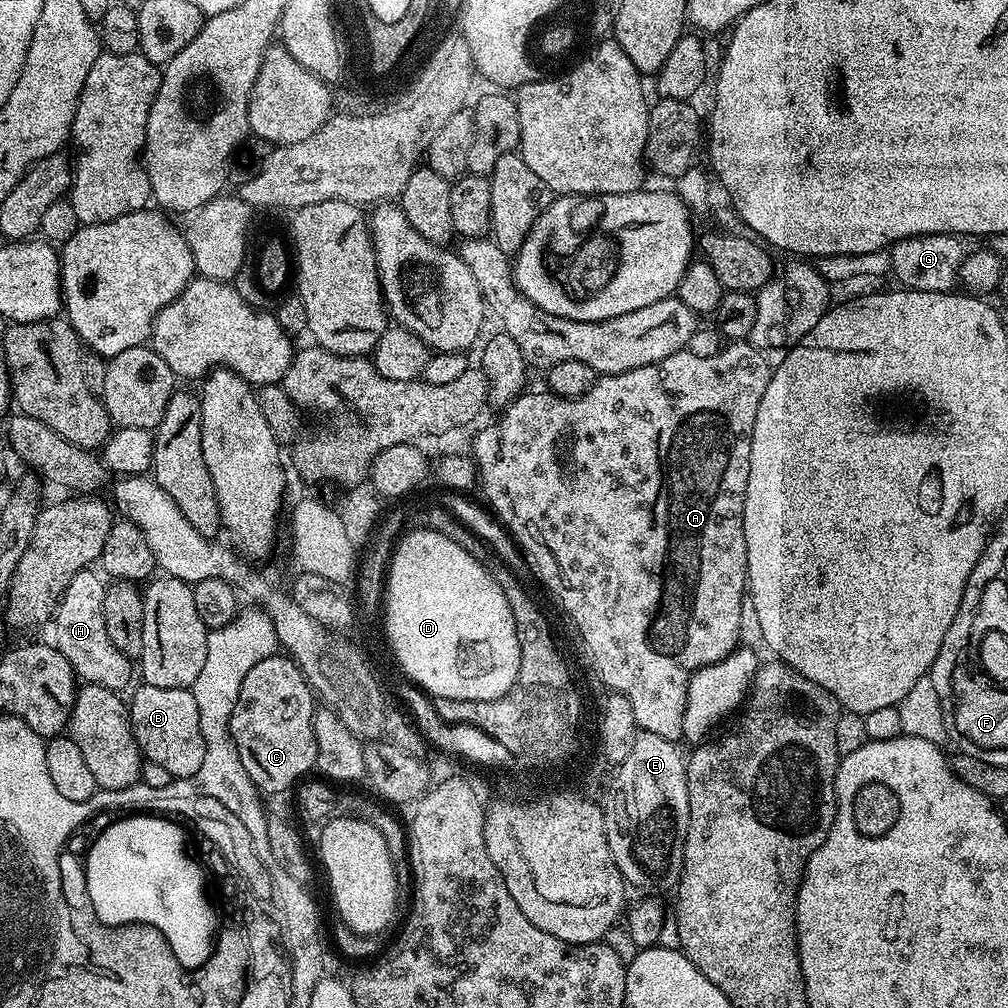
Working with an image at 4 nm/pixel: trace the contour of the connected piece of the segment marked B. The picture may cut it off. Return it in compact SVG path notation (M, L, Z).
M146 683L139 687L128 704L128 721L132 723L141 757L145 761L158 762L170 770L173 778L198 776L202 758L206 758L206 746L194 694L186 688L163 688Z

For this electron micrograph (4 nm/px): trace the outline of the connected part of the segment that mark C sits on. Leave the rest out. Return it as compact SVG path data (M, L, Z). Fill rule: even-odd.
M287 654L262 658L262 662L251 668L250 674L246 674L242 690L238 690L238 702L234 702L234 714L230 714L230 734L242 758L242 766L246 766L246 774L250 774L261 793L287 792L311 773L308 771L316 768L314 718L317 707L312 685L304 677L304 671Z

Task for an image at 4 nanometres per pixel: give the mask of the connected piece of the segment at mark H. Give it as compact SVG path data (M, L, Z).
M83 570L74 574L70 584L66 586L54 615L56 624L56 640L54 646L70 662L77 677L84 684L97 684L106 690L117 694L123 693L123 688L134 676L133 661L114 642L110 642L110 634L106 634L106 618L104 603L106 602L106 580L99 571Z

